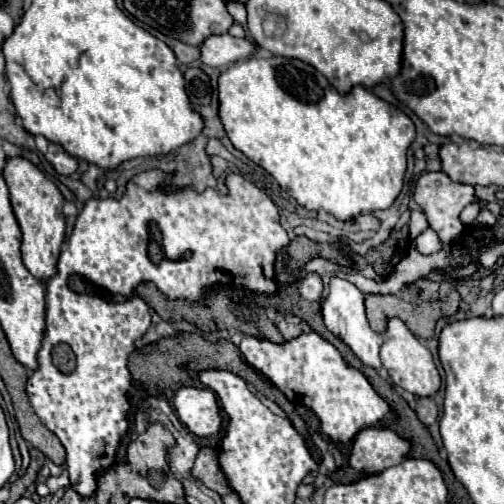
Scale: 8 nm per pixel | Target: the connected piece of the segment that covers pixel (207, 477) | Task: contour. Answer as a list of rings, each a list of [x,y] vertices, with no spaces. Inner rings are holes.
[[[205,448],[205,452],[199,454],[199,460],[195,468],[191,470],[191,476],[195,476],[201,484],[205,484],[211,490],[217,492],[233,492],[227,482],[223,482],[223,470],[219,466],[219,452],[215,448]],[[205,462],[205,466],[203,466]]]

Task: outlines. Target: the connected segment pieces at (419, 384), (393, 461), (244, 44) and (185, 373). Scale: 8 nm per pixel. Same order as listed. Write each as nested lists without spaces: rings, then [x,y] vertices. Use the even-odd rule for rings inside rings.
[[[397,318],[389,320],[387,332],[385,332],[385,344],[381,346],[381,362],[387,368],[393,384],[401,386],[403,390],[415,394],[415,396],[435,396],[435,392],[441,386],[441,376],[437,372],[437,366],[431,358],[429,348],[411,334],[411,330]]]
[[[365,428],[357,434],[351,450],[349,464],[355,470],[377,474],[389,466],[397,466],[409,454],[411,444],[395,432],[383,428]]]
[[[229,34],[207,38],[201,44],[201,60],[207,66],[221,68],[249,58],[255,52],[255,44],[245,38],[233,38]]]
[[[185,332],[185,334],[175,336],[175,338],[163,338],[163,340],[159,340],[155,346],[149,346],[149,348],[145,348],[145,350],[137,350],[137,352],[133,352],[131,358],[129,358],[129,370],[131,370],[133,378],[135,378],[137,382],[149,386],[149,390],[155,390],[155,392],[165,394],[167,398],[171,398],[173,392],[175,392],[177,388],[181,388],[181,386],[191,386],[191,384],[201,386],[193,376],[195,376],[197,372],[201,372],[201,370],[213,370],[213,368],[235,372],[235,374],[241,376],[245,382],[249,382],[251,386],[255,386],[261,394],[267,394],[267,398],[269,398],[271,402],[275,402],[281,410],[285,410],[285,414],[287,414],[287,418],[293,422],[293,426],[295,426],[297,430],[301,430],[301,432],[305,434],[305,438],[309,440],[307,426],[305,426],[305,422],[301,420],[301,416],[295,412],[295,406],[293,406],[271,382],[267,382],[255,368],[251,368],[251,366],[245,362],[245,358],[243,358],[243,354],[239,352],[239,348],[233,346],[231,342],[227,342],[227,340],[221,340],[221,342],[217,342],[217,344],[211,344],[211,342],[203,340],[201,336],[195,336],[195,334]]]

